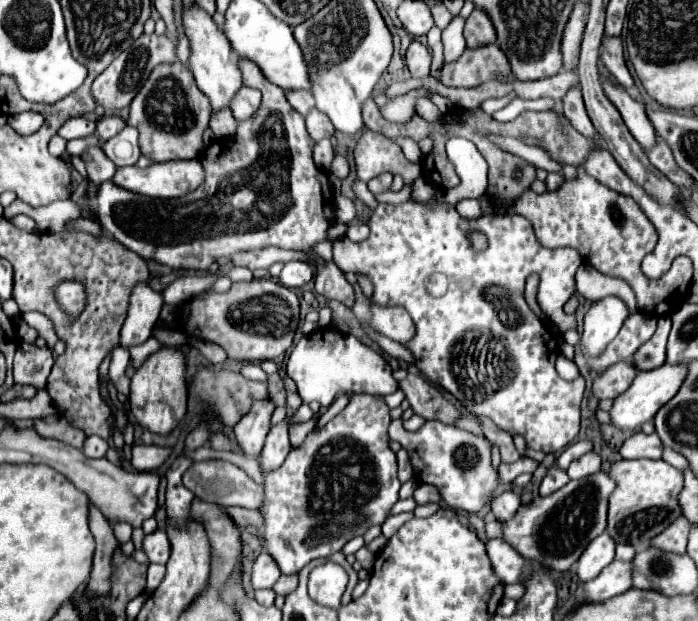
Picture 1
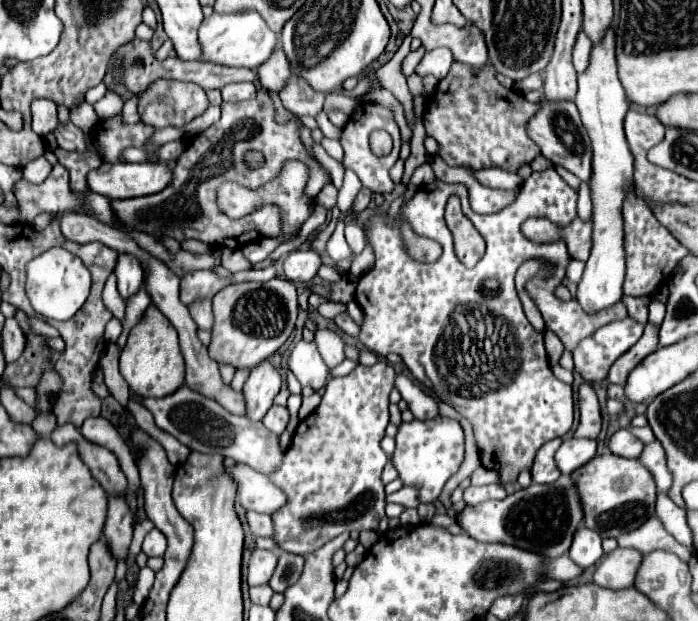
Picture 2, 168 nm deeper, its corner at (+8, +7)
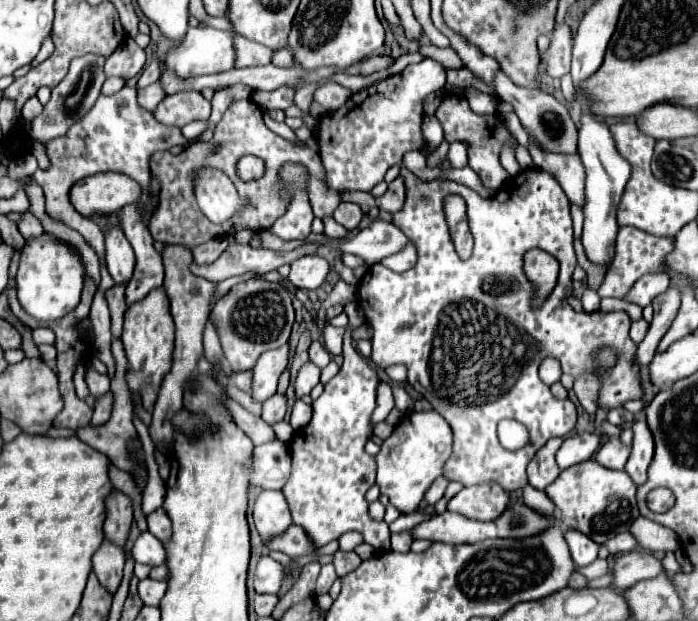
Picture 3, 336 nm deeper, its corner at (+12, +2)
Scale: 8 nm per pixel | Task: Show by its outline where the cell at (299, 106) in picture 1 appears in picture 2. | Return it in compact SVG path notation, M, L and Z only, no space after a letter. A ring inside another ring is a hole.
M280 45L272 51L272 57L268 57L268 61L264 61L264 65L260 65L258 77L260 77L262 87L276 91L276 93L280 93L280 89L286 85L286 81L290 77L290 65L288 65L288 59Z

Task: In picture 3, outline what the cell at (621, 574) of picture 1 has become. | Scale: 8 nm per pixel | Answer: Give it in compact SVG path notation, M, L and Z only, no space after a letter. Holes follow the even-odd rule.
M636 550L626 552L626 554L618 556L614 560L614 566L610 568L612 588L622 592L640 580L654 578L656 574L660 574L660 570L664 570L662 562L658 558L654 558L652 554L636 552Z

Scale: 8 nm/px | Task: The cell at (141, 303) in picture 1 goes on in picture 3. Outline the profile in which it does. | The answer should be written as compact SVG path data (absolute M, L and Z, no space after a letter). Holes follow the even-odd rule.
M110 230L106 238L106 266L116 284L130 282L136 266L136 256L132 246L126 242L122 230Z

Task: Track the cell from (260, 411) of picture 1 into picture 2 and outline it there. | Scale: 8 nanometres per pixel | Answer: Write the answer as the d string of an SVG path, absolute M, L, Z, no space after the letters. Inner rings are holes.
M262 361L252 371L248 381L244 383L244 397L248 405L248 419L260 421L274 403L282 385L280 371L270 363Z

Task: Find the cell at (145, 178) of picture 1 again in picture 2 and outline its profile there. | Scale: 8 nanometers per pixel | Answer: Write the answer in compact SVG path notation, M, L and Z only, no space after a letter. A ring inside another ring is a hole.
M102 163L88 173L88 189L108 199L154 195L172 181L164 163Z

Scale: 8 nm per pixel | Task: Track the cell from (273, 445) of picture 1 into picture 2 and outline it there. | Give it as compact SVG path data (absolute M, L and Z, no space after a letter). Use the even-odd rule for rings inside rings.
M272 405L270 411L266 413L266 417L262 419L262 423L272 431L272 433L282 433L288 425L288 409L282 405Z

